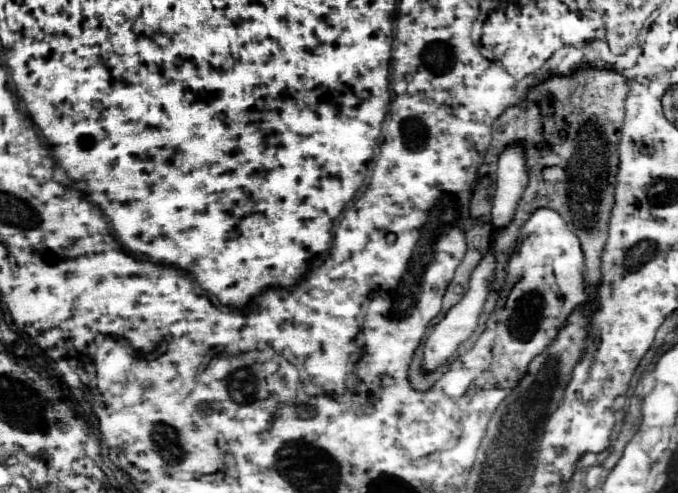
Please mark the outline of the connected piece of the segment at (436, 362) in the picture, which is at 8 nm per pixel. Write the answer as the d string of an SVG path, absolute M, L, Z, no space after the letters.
M484 257L480 261L478 269L474 269L474 273L470 277L470 287L468 287L464 299L446 313L446 317L434 327L432 335L428 337L428 341L424 345L424 369L426 371L432 371L432 369L444 365L456 353L458 345L464 343L474 333L474 329L478 325L478 315L482 313L482 307L484 307L484 301L488 295L488 283L492 279L494 279L494 257Z

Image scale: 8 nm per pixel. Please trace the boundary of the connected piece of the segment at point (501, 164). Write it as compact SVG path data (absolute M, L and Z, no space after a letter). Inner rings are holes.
M508 147L498 159L498 187L492 207L492 225L508 225L526 187L528 171L522 147Z

